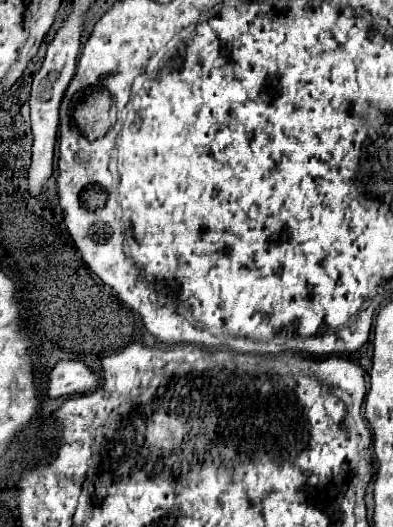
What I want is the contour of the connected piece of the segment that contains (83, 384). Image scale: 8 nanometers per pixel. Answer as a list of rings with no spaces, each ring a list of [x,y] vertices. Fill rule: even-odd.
[[[81,360],[59,362],[49,374],[47,394],[51,398],[61,398],[61,396],[71,396],[71,394],[91,392],[93,388],[99,386],[99,382],[101,378]]]

